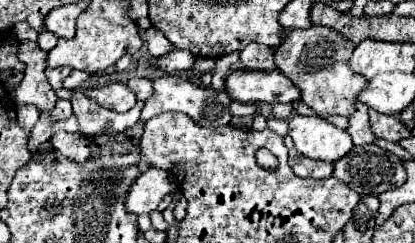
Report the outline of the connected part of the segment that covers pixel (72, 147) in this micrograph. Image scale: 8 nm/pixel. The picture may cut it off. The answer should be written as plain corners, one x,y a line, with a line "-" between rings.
57,132
53,138
51,138
51,144
57,152
61,152
63,156
67,156
69,160
77,162
77,164
85,164
89,162
91,158
91,150
89,150
89,144
87,140
75,132
75,134
69,134
69,132

